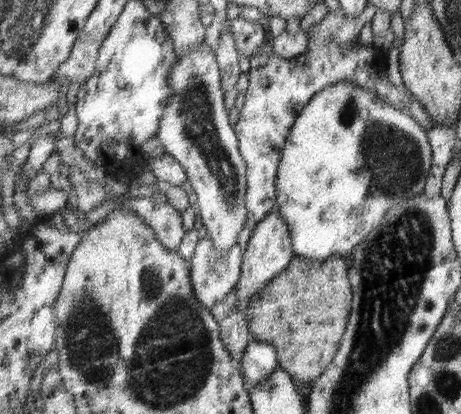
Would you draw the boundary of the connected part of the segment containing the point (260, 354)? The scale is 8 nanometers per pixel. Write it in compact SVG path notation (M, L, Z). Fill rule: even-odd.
M252 340L241 360L240 371L244 374L249 386L259 385L267 381L273 371L280 367L274 345Z

